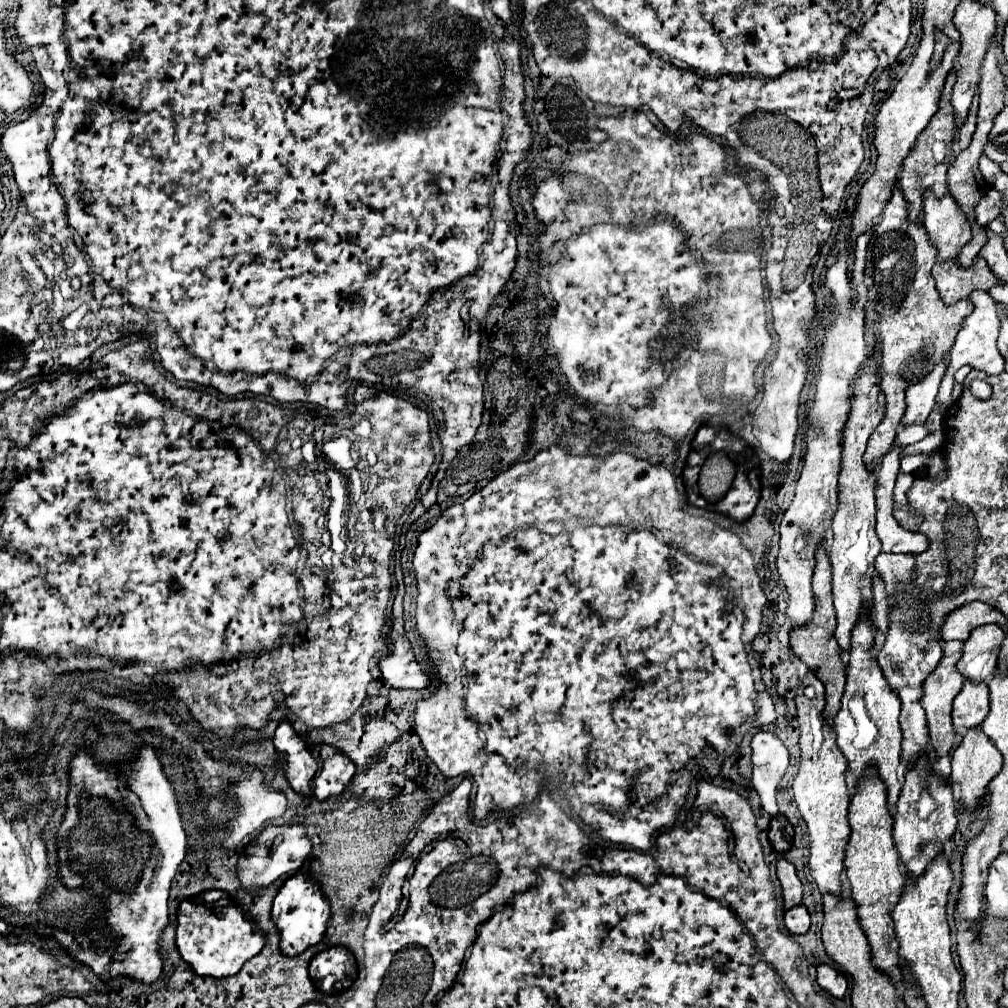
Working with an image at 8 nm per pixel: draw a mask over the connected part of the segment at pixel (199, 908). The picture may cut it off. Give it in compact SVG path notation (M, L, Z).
M191 898L181 902L177 912L177 948L181 958L199 976L225 978L241 970L241 966L259 954L265 944L265 936L247 912L239 906L229 906L217 900L205 902L205 898Z

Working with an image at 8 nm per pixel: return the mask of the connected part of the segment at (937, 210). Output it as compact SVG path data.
M933 194L923 196L923 224L931 244L937 248L939 262L957 260L959 250L971 240L967 218L959 214L949 194L943 198L935 198Z

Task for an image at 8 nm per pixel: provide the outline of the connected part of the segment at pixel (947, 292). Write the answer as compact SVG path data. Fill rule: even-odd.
M979 256L973 260L971 268L961 268L957 262L947 262L947 266L933 266L933 278L945 306L965 300L973 290L989 292L995 274L989 270L987 262Z

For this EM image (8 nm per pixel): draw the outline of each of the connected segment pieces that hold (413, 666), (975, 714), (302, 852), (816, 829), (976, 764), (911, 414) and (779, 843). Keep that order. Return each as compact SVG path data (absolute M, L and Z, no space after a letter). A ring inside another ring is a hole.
M405 636L393 642L393 652L379 662L379 670L383 678L397 690L405 690L405 688L419 690L429 686L429 678L421 670L421 666L415 662L415 654Z
M965 682L961 692L953 700L953 726L975 728L987 716L989 706L989 688L987 682L975 684Z
M295 824L295 826L267 826L261 836L271 838L269 840L271 848L269 848L267 856L259 856L259 854L249 856L249 854L245 854L245 856L241 856L241 860L237 864L237 878L243 886L243 890L247 890L247 892L271 886L283 874L295 874L303 866L307 854L311 852L311 842L307 840L305 828L301 824Z
M809 670L803 686L797 690L797 722L801 730L801 768L793 780L795 802L809 830L809 868L811 876L817 882L821 894L841 894L841 872L843 872L843 856L845 844L849 840L851 828L847 822L849 808L849 792L845 784L847 762L843 762L843 754L835 746L835 736L831 724L823 718L823 702L825 690L823 684Z
M969 730L969 734L961 740L961 744L953 750L951 754L951 764L953 764L953 772L951 772L951 784L961 790L961 802L969 812L979 812L983 806L983 798L987 794L987 784L989 780L995 778L995 774L999 774L1001 770L1001 754L999 750L995 750L995 746L991 746L991 740L981 734L981 730Z
M947 360L939 362L923 380L915 382L911 388L907 388L907 410L903 416L903 424L921 424L929 418L935 398L939 392L939 384L945 376Z
M775 816L769 826L769 842L777 852L785 852L793 844L793 826L785 816Z

